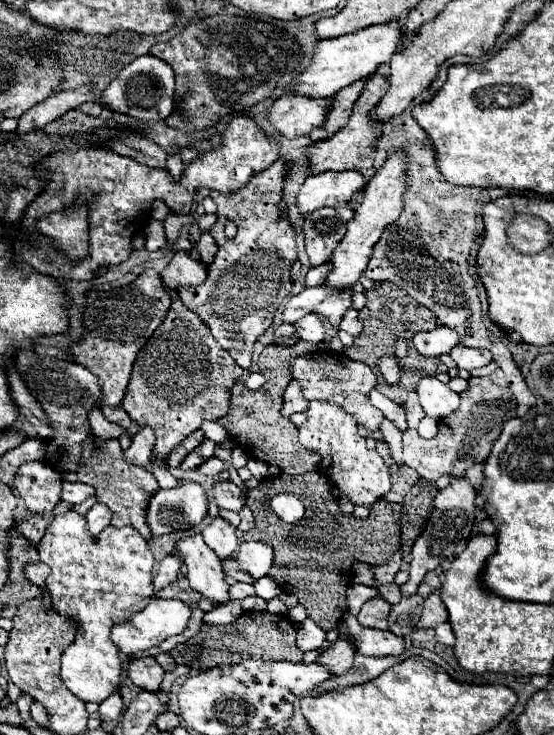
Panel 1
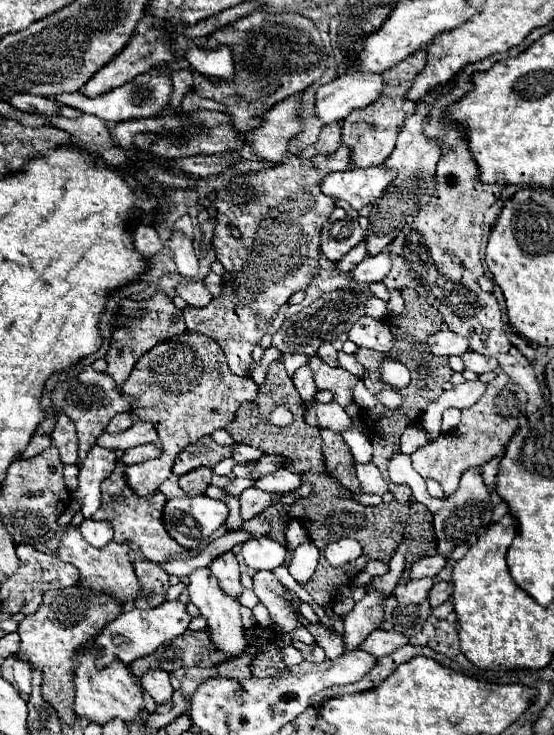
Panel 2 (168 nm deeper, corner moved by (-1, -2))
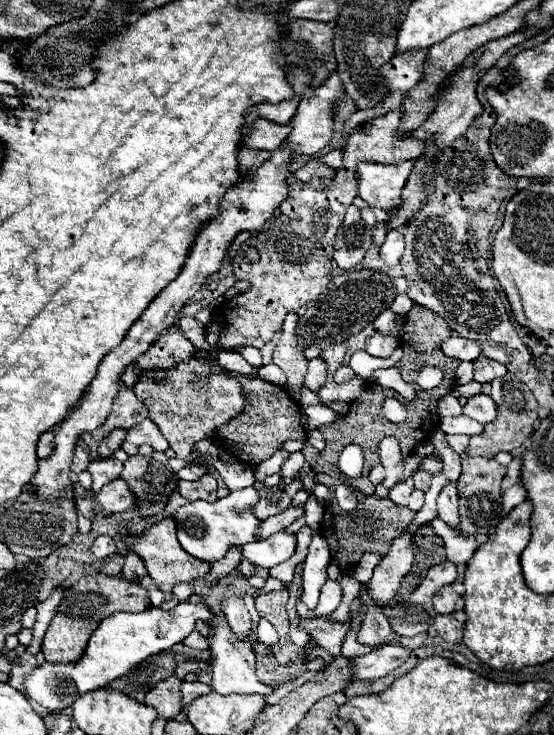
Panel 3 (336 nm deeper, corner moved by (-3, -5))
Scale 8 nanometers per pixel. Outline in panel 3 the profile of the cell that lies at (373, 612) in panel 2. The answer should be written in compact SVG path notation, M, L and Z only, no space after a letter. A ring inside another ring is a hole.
M404 530L392 542L390 552L374 568L374 576L370 580L370 594L374 604L382 606L394 598L396 590L400 588L400 582L412 570L412 562L414 562L414 544L408 530Z

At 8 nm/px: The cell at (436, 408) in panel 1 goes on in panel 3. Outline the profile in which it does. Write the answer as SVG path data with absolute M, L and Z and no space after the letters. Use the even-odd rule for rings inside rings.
M454 416L454 418L442 418L440 430L446 434L466 434L466 436L476 436L482 434L484 426L468 416Z

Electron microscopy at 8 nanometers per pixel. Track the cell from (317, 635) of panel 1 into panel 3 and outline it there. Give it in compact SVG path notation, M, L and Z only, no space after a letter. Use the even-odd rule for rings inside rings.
M214 614L214 634L208 636L210 640L210 652L212 652L212 688L222 694L258 694L258 696L270 696L273 692L271 686L262 684L256 678L256 660L254 660L254 652L250 648L248 640L238 640L232 630L228 628L228 622L224 618L218 618Z

